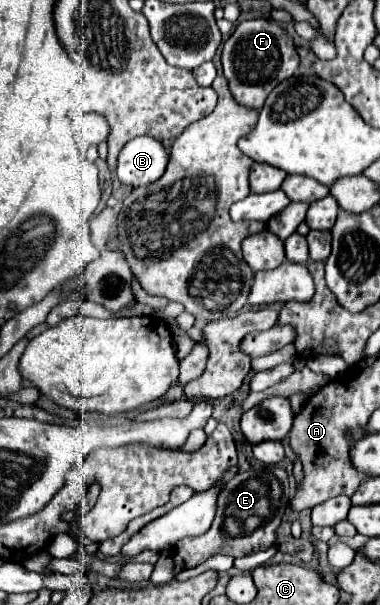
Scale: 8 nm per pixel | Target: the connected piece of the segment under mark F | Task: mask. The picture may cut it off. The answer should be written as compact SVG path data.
M248 20L240 22L234 34L224 42L222 50L222 66L224 78L228 80L228 88L234 100L246 108L260 110L266 96L278 86L282 80L290 78L300 64L300 56L294 48L290 34L280 28L274 20Z

